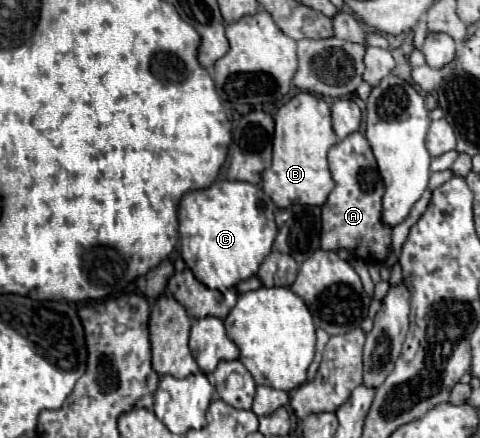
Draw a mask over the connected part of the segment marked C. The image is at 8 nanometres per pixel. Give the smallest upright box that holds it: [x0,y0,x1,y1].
[179,181,277,291]

